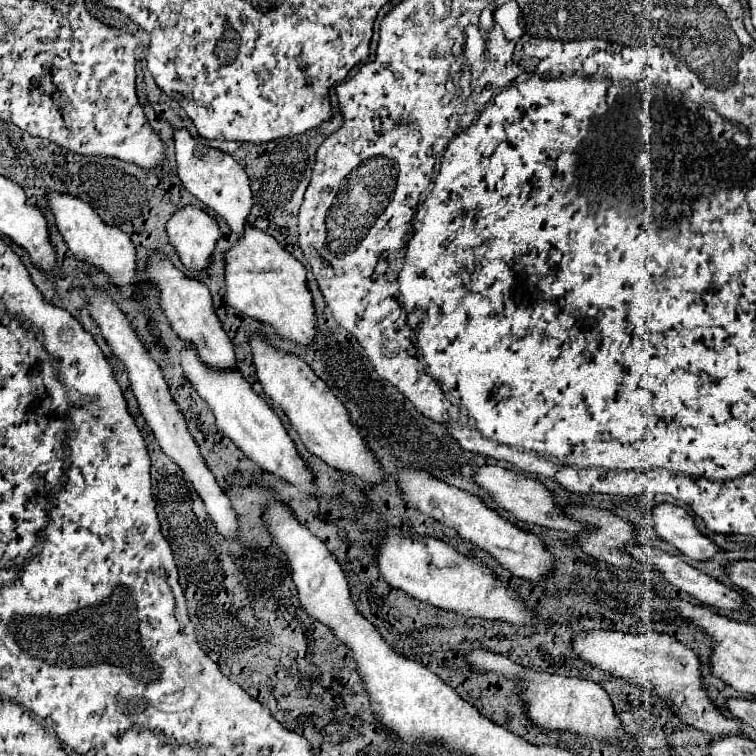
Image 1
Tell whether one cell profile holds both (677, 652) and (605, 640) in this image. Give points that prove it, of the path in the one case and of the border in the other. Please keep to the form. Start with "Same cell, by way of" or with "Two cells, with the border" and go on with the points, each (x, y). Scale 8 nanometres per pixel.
Same cell, by way of (651, 660)

